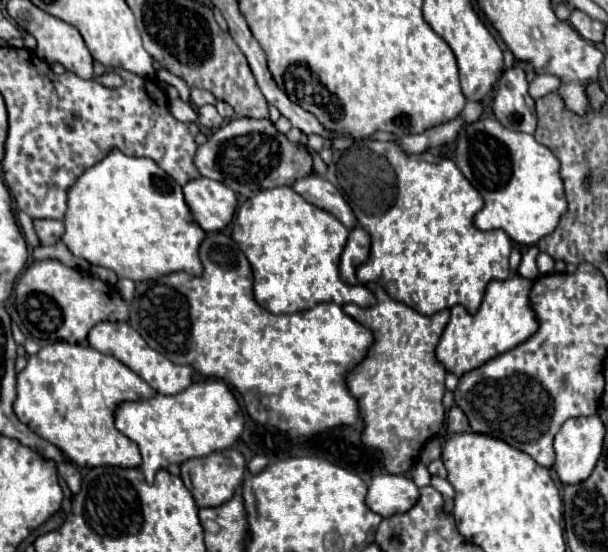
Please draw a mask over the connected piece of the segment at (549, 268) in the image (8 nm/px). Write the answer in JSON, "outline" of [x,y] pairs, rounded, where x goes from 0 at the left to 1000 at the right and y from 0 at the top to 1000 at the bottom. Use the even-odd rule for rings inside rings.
{"outline":[[[887,457],[887,464],[883,464],[883,486],[887,486],[890,496],[910,496],[913,493],[913,471],[903,460]]]}

